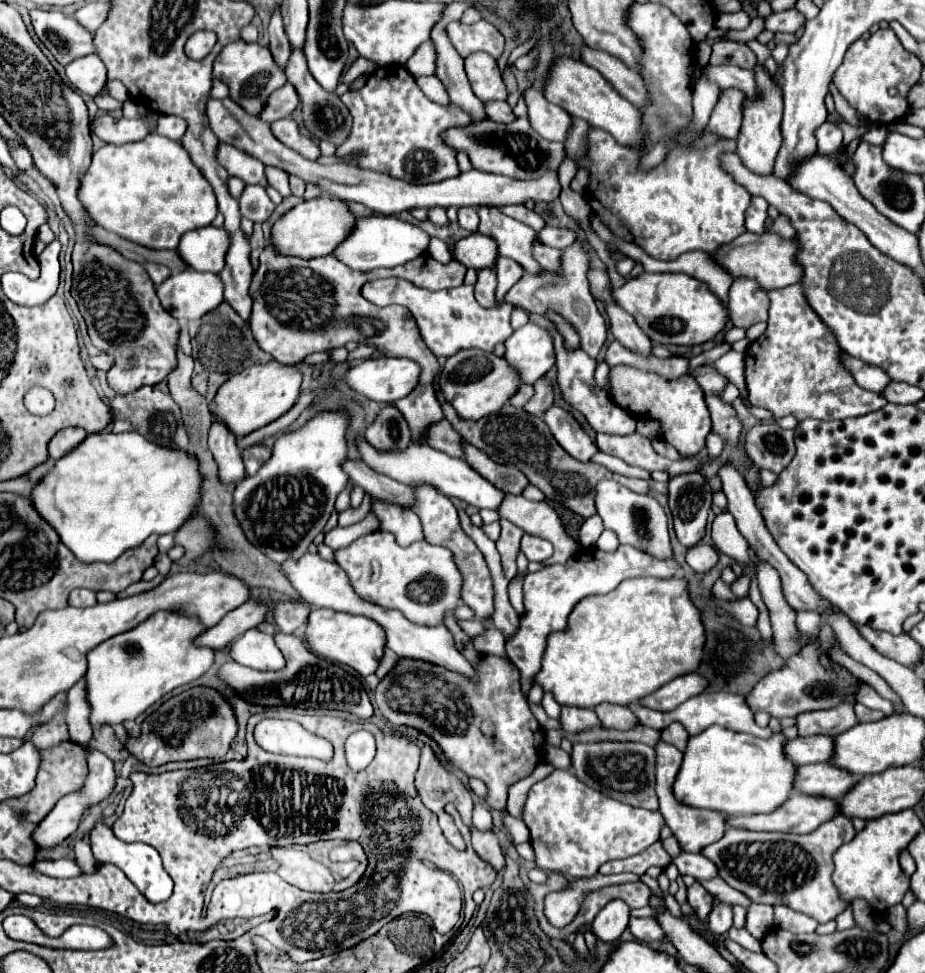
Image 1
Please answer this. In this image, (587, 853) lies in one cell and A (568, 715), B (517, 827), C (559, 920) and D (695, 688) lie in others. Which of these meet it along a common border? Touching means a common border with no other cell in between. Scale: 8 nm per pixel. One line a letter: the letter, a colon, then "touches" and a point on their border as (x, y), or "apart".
A: apart
B: touches (528, 829)
C: touches (583, 878)
D: apart

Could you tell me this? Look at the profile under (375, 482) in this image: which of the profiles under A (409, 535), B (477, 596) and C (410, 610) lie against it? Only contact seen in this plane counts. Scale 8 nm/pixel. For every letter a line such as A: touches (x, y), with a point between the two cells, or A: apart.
A: touches (393, 504)
B: touches (412, 497)
C: apart

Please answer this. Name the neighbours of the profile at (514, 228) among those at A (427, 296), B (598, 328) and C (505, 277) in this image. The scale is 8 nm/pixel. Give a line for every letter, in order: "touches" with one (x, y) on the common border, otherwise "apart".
A: apart
B: touches (534, 275)
C: touches (514, 261)

